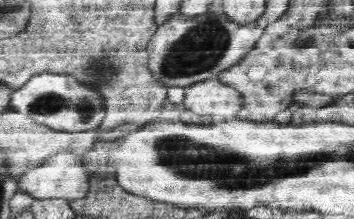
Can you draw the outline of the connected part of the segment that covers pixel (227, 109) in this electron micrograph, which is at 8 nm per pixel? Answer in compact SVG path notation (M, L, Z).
M210 78L185 87L185 99L181 107L196 115L213 115L215 121L232 121L236 120L236 114L243 106L235 89L217 78Z

